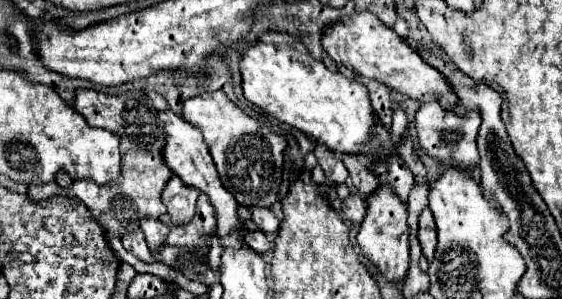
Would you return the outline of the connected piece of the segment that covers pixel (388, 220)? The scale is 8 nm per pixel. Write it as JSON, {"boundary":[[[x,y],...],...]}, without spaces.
{"boundary":[[[380,184],[378,190],[374,190],[372,196],[368,196],[368,212],[364,222],[360,224],[360,232],[356,236],[358,246],[362,254],[376,264],[380,274],[384,274],[390,282],[402,282],[406,278],[406,270],[410,266],[410,254],[408,254],[408,238],[410,238],[410,226],[408,226],[408,208],[406,202],[402,202],[392,186]]]}

